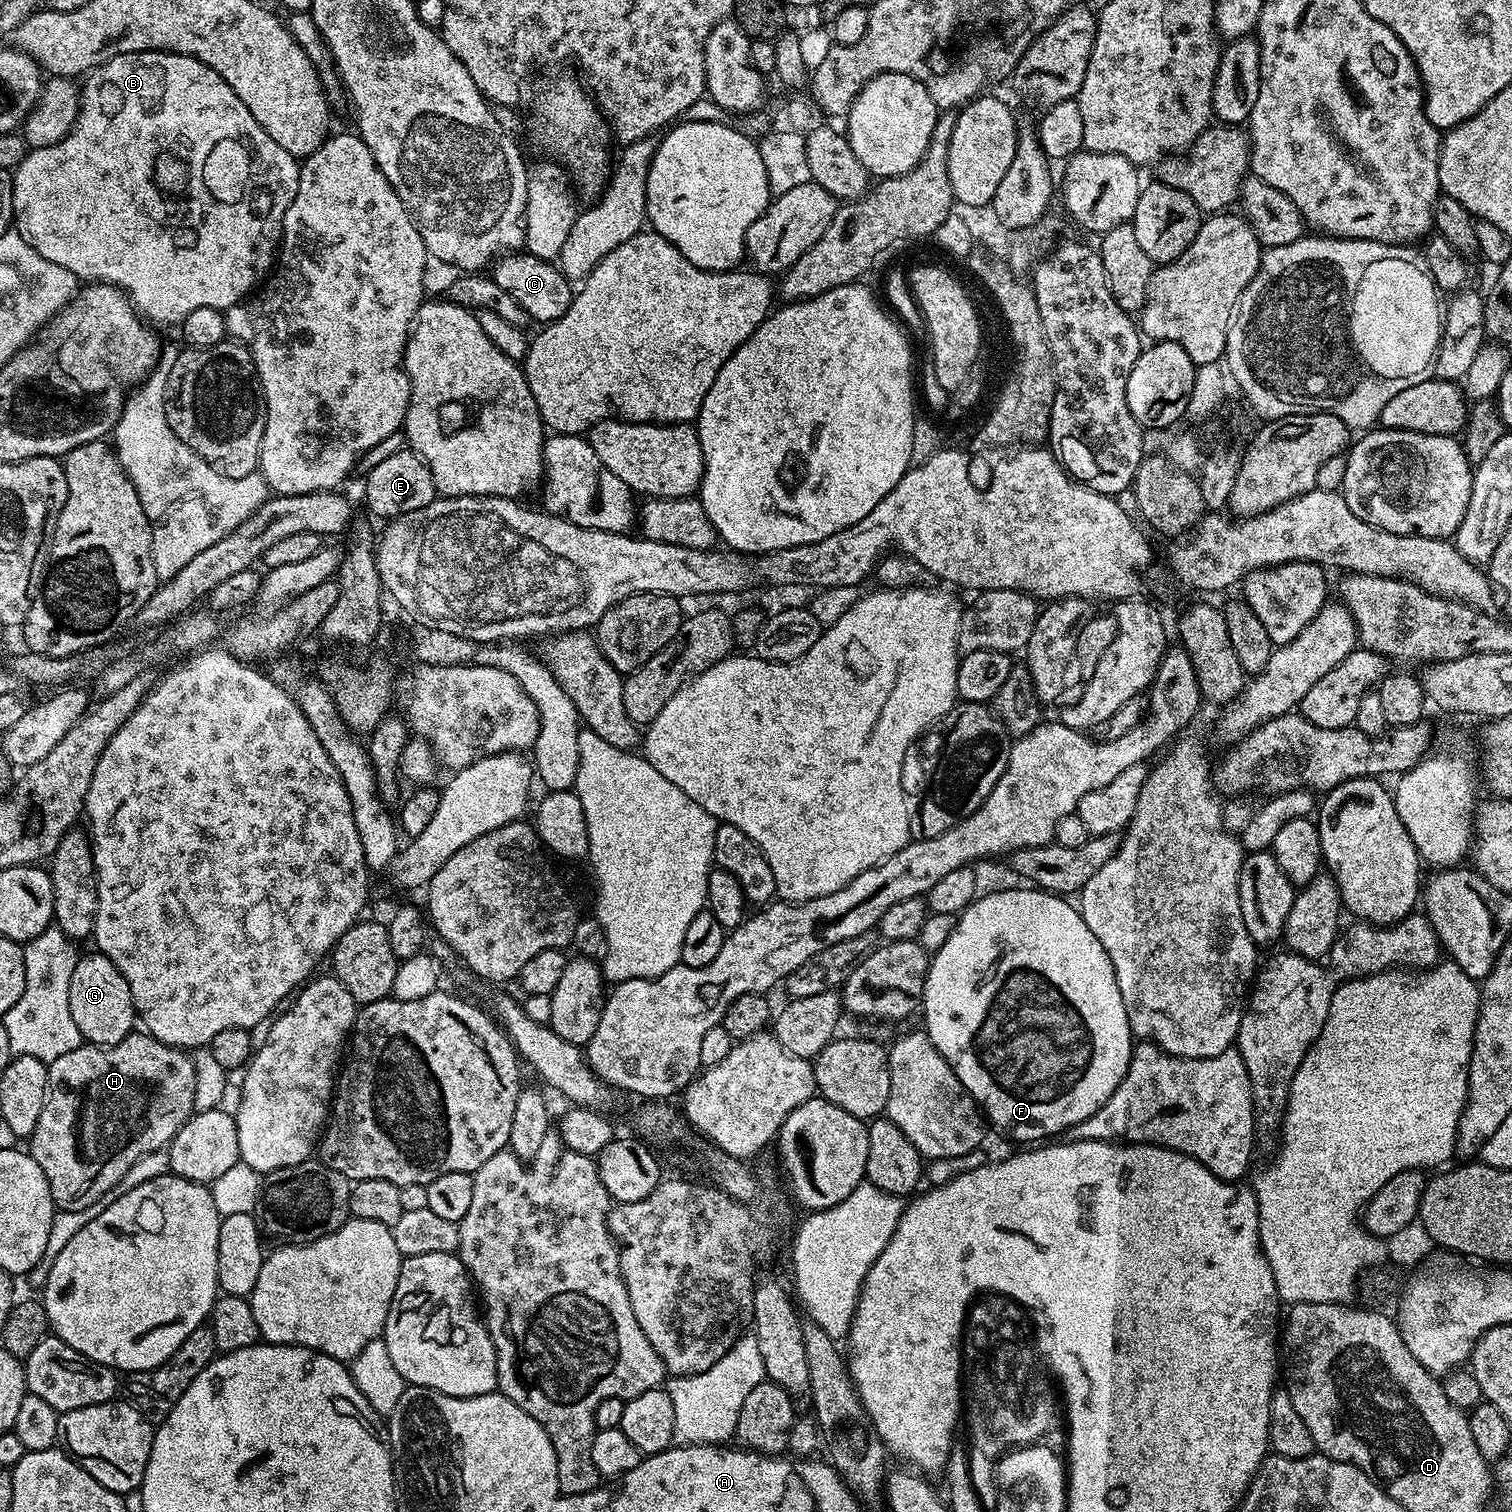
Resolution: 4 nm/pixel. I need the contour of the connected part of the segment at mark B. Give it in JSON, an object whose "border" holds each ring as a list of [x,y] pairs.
{"border":[[[128,52],[107,60],[83,77],[76,120],[66,138],[54,146],[31,149],[16,165],[12,172],[14,230],[26,243],[34,246],[42,258],[58,262],[58,266],[66,266],[77,281],[112,284],[122,289],[145,321],[156,326],[179,325],[190,310],[198,310],[202,306],[221,310],[234,307],[269,275],[278,256],[284,215],[290,202],[294,202],[294,194],[298,194],[299,172],[297,157],[282,150],[282,146],[278,146],[278,142],[258,126],[242,98],[230,90],[213,68],[195,56],[184,56],[181,52]]]}

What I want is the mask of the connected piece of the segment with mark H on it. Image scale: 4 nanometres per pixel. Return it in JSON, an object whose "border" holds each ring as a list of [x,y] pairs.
{"border":[[[134,1030],[122,1042],[107,1046],[97,1046],[85,1043],[83,1046],[70,1050],[70,1054],[62,1054],[62,1058],[51,1061],[48,1064],[48,1085],[46,1094],[42,1102],[42,1114],[38,1114],[38,1124],[34,1126],[30,1137],[30,1154],[34,1162],[42,1168],[42,1174],[46,1176],[46,1182],[52,1195],[52,1203],[59,1211],[82,1210],[85,1206],[90,1206],[90,1202],[98,1202],[106,1190],[110,1190],[142,1158],[142,1154],[159,1152],[167,1149],[172,1143],[174,1134],[187,1122],[189,1116],[193,1115],[196,1102],[196,1066],[193,1057],[183,1048],[171,1048],[169,1044],[164,1044],[160,1040],[155,1040],[143,1030]]]}

